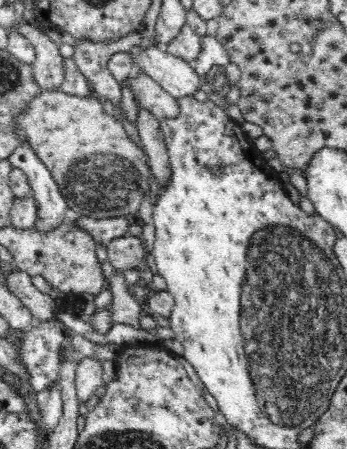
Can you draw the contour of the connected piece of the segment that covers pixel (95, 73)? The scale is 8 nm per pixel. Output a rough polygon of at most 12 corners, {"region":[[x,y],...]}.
{"region":[[132,32],[110,44],[83,40],[73,60],[93,93],[121,104],[122,84],[108,62],[140,47]]}

